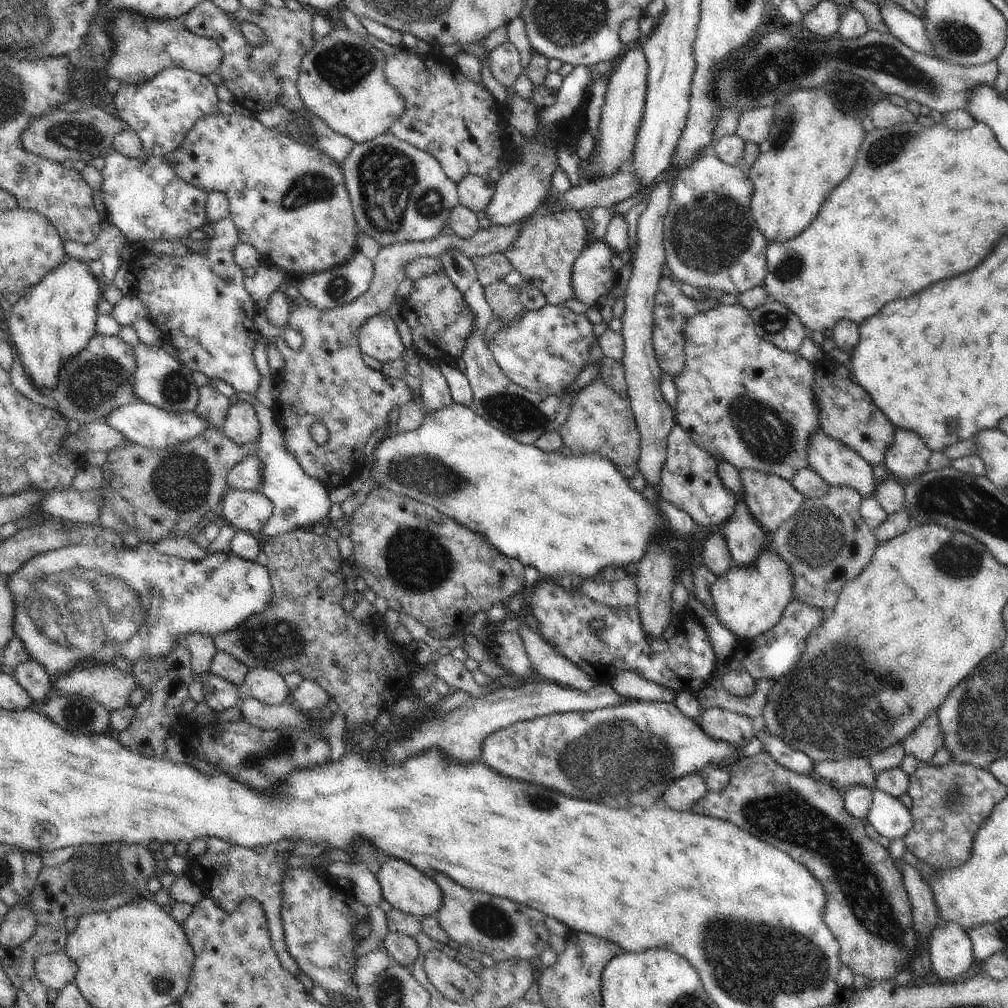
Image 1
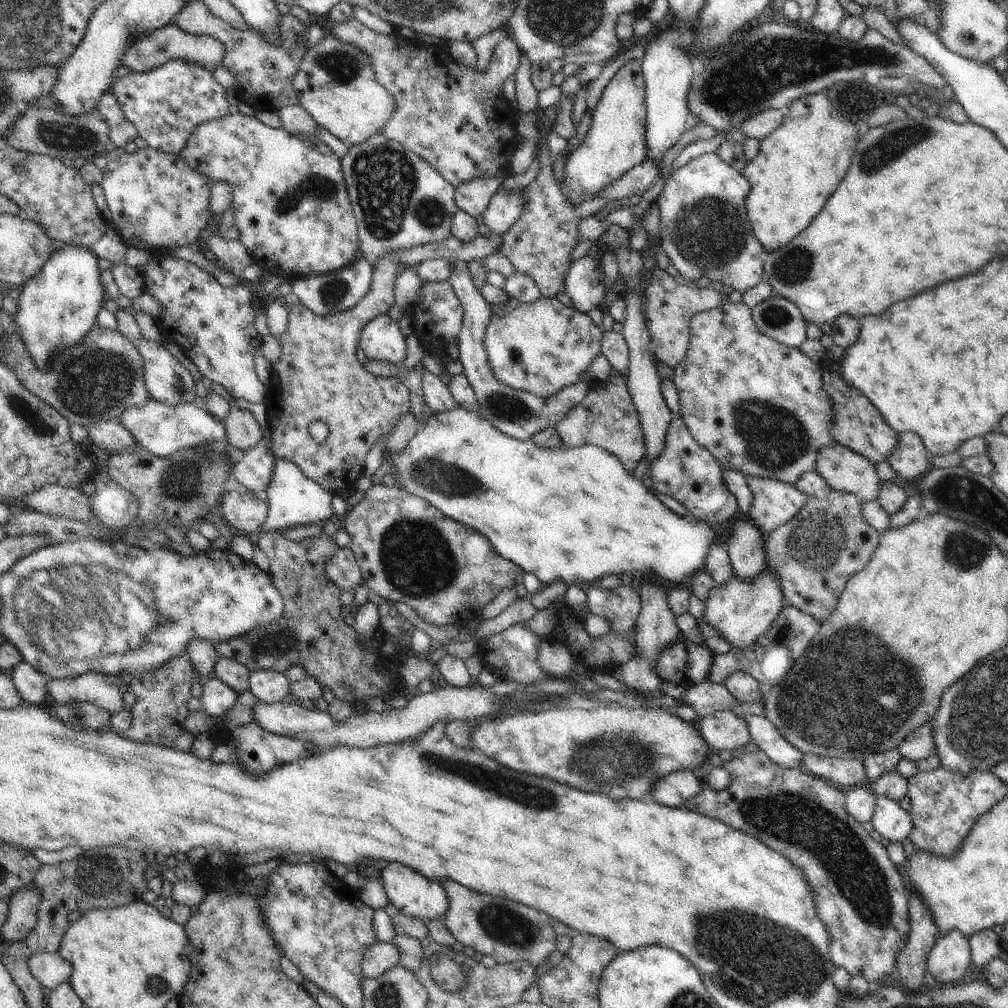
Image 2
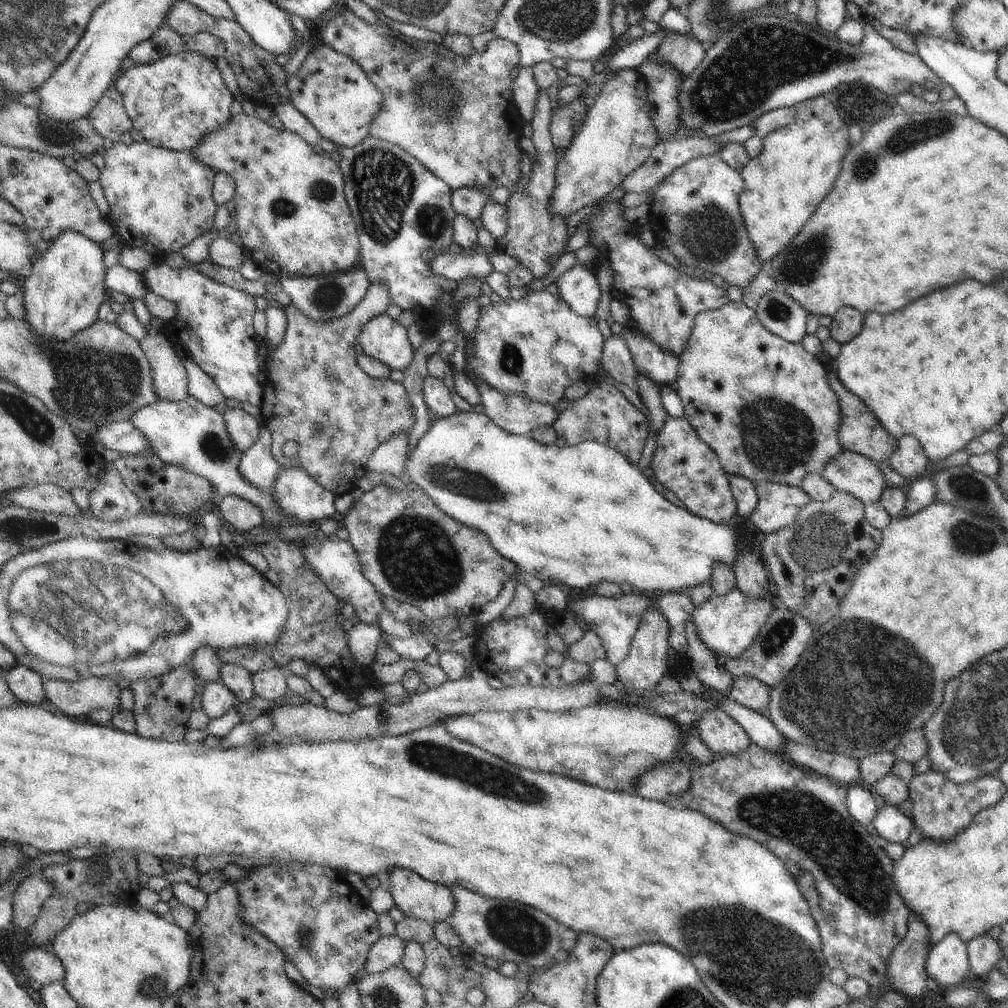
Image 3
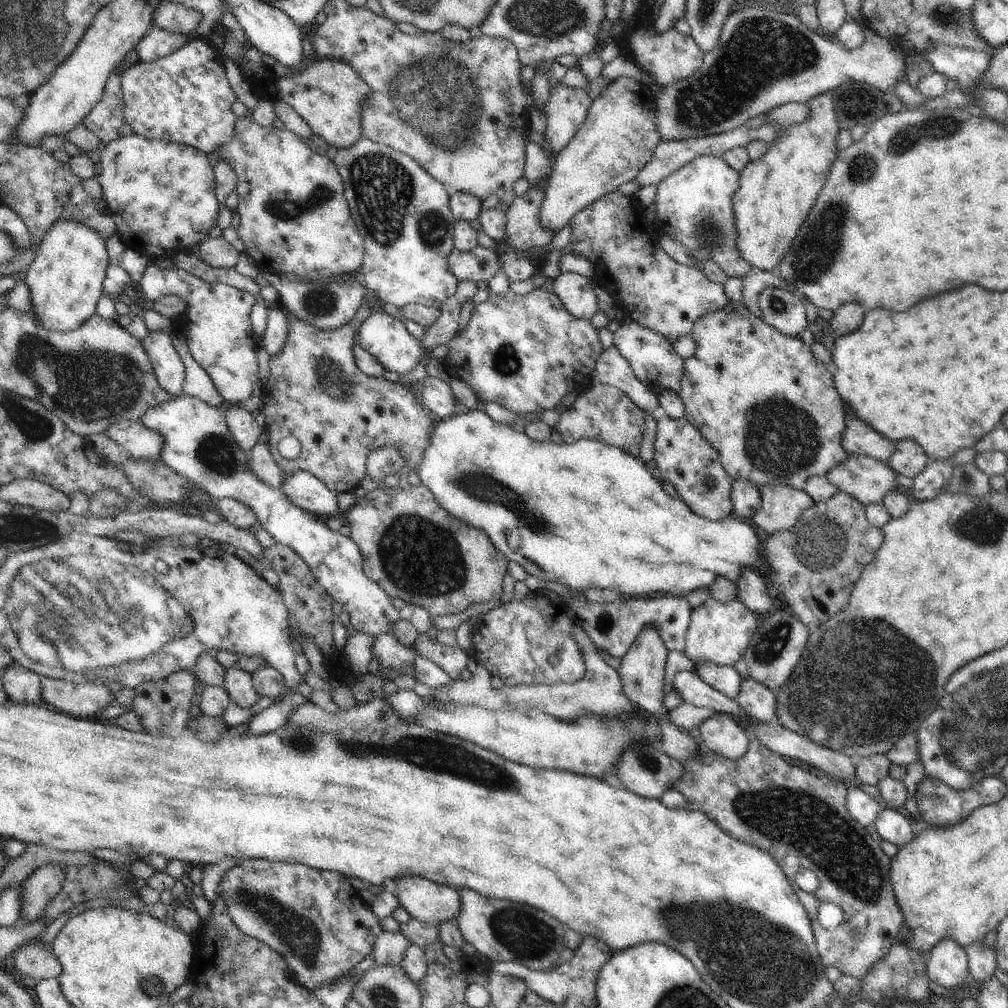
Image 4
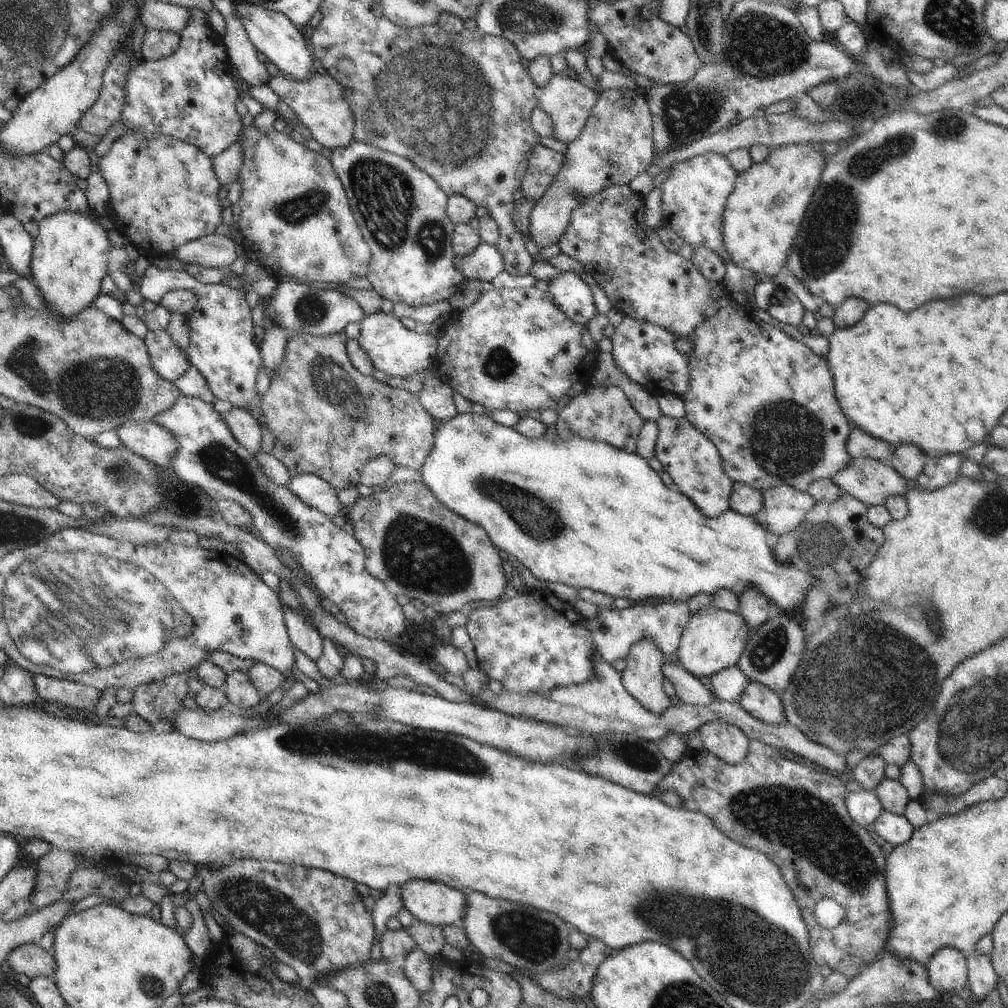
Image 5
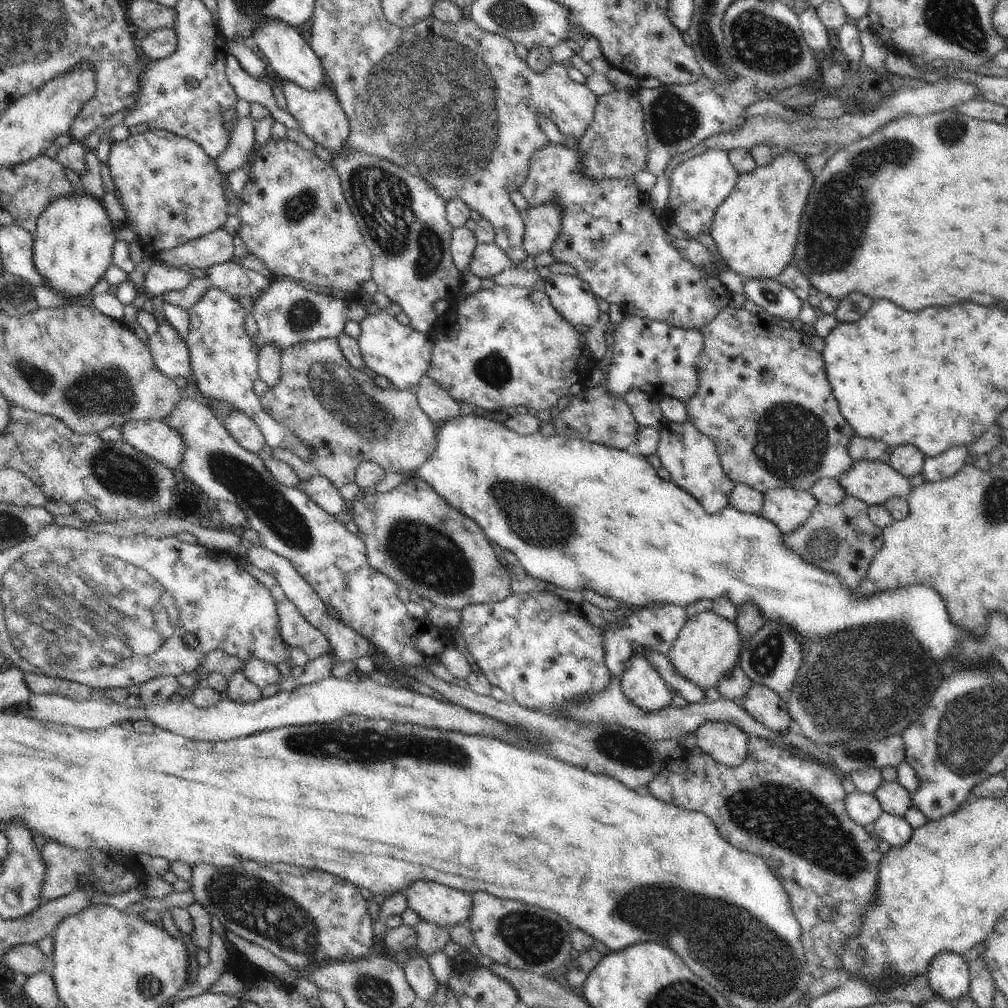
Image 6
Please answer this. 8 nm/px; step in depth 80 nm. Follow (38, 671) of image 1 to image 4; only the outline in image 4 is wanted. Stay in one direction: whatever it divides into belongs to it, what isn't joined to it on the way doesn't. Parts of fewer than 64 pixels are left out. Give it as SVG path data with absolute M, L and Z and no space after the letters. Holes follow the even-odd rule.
M16 662L5 670L5 674L1 678L11 704L16 705L40 703L40 699L43 698L41 680L41 675L33 673Z

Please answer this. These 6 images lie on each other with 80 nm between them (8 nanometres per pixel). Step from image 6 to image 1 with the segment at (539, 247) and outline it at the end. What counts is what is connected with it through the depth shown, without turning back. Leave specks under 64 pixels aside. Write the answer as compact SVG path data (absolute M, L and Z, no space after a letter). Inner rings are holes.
M640 43L638 44L637 47L631 47L623 57L617 59L614 72L611 74L611 76L609 78L609 83L607 84L607 91L605 93L605 103L604 103L604 106L602 106L602 109L601 109L602 112L601 112L600 125L599 125L600 142L599 142L598 145L595 145L593 156L591 156L589 158L589 159L591 159L591 164L589 165L588 163L583 162L583 161L581 163L582 165L584 165L584 172L588 172L588 179L586 179L586 182L592 182L592 181L600 180L602 178L608 178L608 177L611 177L612 175L620 172L620 170L624 170L624 169L629 168L629 165L631 164L632 159L633 159L633 150L635 149L636 135L637 135L637 132L639 131L641 122L642 122L642 119L643 119L643 110L645 109L645 98L646 98L646 95L647 95L648 69L649 69L649 64L647 63L647 58L645 57L643 48L641 47ZM589 174L594 174L596 176L597 175L604 175L604 176L601 177L600 179L591 180L589 178Z

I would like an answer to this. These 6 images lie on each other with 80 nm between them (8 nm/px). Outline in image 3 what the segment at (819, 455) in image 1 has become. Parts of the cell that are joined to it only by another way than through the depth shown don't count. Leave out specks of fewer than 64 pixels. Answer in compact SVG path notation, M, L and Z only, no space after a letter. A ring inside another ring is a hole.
M843 449L827 462L821 475L836 491L852 494L867 505L879 501L888 486L878 466L871 458Z

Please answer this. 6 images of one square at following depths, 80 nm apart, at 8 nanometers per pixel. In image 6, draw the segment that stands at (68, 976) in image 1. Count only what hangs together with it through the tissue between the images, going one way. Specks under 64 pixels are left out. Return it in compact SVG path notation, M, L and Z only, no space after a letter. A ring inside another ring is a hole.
M18 945L11 948L4 956L2 964L31 977L44 970L47 956L42 953L37 945Z

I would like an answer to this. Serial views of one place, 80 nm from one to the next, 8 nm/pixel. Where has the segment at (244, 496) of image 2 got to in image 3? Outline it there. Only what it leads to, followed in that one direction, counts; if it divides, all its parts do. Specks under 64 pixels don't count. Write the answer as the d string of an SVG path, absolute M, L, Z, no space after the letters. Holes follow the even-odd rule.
M228 495L219 503L223 522L231 529L250 532L266 524L262 509L249 500L240 498L238 495Z

